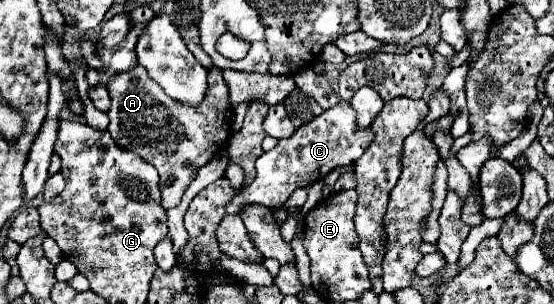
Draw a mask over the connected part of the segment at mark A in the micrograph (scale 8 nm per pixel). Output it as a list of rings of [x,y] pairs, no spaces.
[[[140,64],[128,72],[114,74],[108,80],[108,92],[112,98],[112,108],[108,112],[108,132],[112,140],[120,148],[136,152],[142,160],[150,162],[158,170],[162,208],[168,210],[178,206],[182,194],[196,178],[198,170],[216,154],[224,152],[232,136],[234,110],[222,70],[212,68],[208,72],[208,96],[196,108],[184,108],[184,104],[176,104],[176,100],[166,96],[160,84],[156,84]]]

